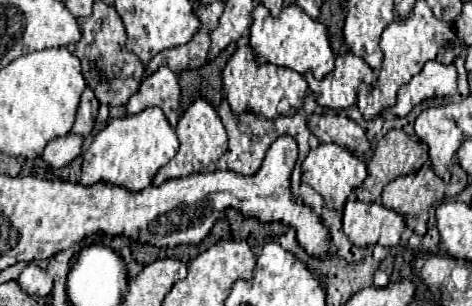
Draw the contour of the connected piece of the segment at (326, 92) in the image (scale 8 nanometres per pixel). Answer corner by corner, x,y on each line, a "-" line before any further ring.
351,52
339,56
335,68
323,80
313,78
311,72
305,72
305,78
309,82
311,92
317,98
317,104
335,110
349,108
355,104
357,88
361,82
369,86
377,82
375,70
371,70
371,66
367,66
363,58

